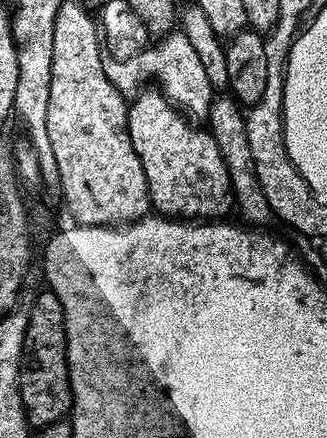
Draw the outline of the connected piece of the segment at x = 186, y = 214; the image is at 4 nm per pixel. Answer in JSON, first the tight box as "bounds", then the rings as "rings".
{"bounds":[128,91,234,222],"rings":[[[142,91],[128,105],[129,109],[129,133],[131,134],[131,146],[135,146],[135,154],[139,154],[139,162],[143,166],[143,174],[147,178],[149,187],[150,205],[160,215],[170,218],[184,218],[190,222],[213,222],[225,216],[234,207],[233,190],[229,187],[229,175],[224,158],[219,152],[219,146],[211,132],[204,127],[192,128],[186,117],[169,99],[160,91]]]}

